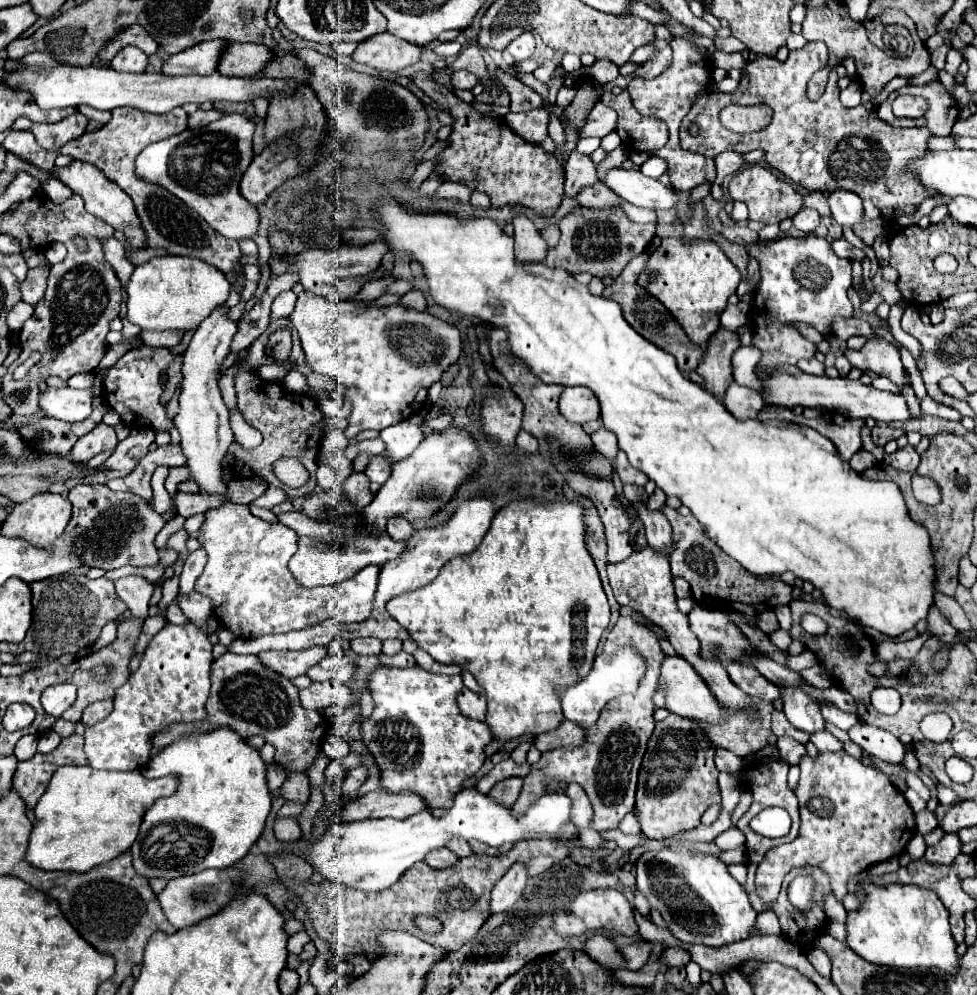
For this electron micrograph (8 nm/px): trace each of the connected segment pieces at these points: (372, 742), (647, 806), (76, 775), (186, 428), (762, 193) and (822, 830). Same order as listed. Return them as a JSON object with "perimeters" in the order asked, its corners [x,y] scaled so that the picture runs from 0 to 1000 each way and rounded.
{"perimeters":[[[[387,671],[379,683],[385,712],[377,724],[371,726],[371,742],[391,774],[391,792],[399,796],[422,794],[436,802],[440,812],[459,812],[469,798],[473,784],[485,780],[495,766],[495,752],[504,746],[499,728],[475,722],[469,712],[469,697],[473,693],[471,679],[438,677],[432,671]]],[[[686,718],[682,724],[671,726],[667,742],[663,744],[663,754],[657,764],[657,772],[655,772],[655,780],[653,780],[653,796],[651,796],[651,812],[655,816],[657,836],[661,840],[686,842],[686,840],[694,838],[696,834],[708,834],[716,828],[719,818],[729,808],[737,806],[735,774],[731,770],[731,758],[733,758],[733,750],[725,744],[723,736],[719,734],[719,730],[712,724],[704,724],[704,722]]],[[[61,770],[47,796],[43,798],[35,818],[35,834],[31,840],[31,850],[27,856],[27,864],[43,874],[70,874],[70,876],[90,876],[92,872],[119,862],[129,856],[141,840],[147,816],[168,800],[178,800],[182,792],[182,780],[166,780],[166,782],[149,782],[143,774],[133,776],[115,776],[115,774],[96,774],[94,770]]],[[[223,308],[201,332],[197,344],[188,354],[186,366],[186,394],[184,412],[178,418],[178,426],[186,438],[186,454],[190,458],[190,468],[194,470],[197,482],[203,486],[205,494],[213,498],[233,498],[233,484],[229,482],[227,462],[233,456],[233,448],[240,444],[237,432],[233,428],[233,410],[227,402],[223,380],[225,368],[235,358],[237,338],[242,336],[242,324],[231,320],[233,310]]],[[[768,167],[751,175],[745,195],[749,201],[759,201],[766,207],[768,221],[778,221],[782,225],[798,225],[802,219],[813,217],[821,209],[821,197],[809,185],[796,181],[788,171],[778,167]]],[[[837,756],[835,762],[821,760],[819,764],[819,784],[813,792],[813,798],[819,806],[819,822],[821,822],[821,834],[817,842],[809,848],[788,852],[782,860],[782,864],[776,870],[774,876],[774,898],[778,901],[780,907],[788,909],[796,903],[798,888],[802,880],[815,872],[815,870],[839,870],[847,880],[852,888],[852,896],[858,907],[864,905],[868,898],[868,884],[874,882],[876,878],[888,874],[895,868],[907,866],[915,860],[921,860],[927,854],[929,844],[938,838],[938,826],[936,826],[936,816],[931,814],[925,798],[915,792],[915,788],[897,772],[886,772],[880,764],[868,760],[866,756]]]]}

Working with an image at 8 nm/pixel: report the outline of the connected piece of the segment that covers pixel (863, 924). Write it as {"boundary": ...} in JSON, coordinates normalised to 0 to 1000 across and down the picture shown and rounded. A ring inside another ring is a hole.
{"boundary":[[[911,888],[909,892],[901,890],[886,890],[886,905],[878,917],[868,917],[868,951],[882,961],[884,965],[899,969],[899,971],[913,971],[913,973],[962,973],[970,979],[979,977],[981,973],[981,957],[979,947],[972,937],[970,915],[962,907],[962,903],[954,894],[946,894],[942,890],[921,890]]]}

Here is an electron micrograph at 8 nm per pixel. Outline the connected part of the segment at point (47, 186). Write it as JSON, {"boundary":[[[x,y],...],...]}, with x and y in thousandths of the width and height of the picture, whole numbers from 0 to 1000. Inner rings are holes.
{"boundary":[[[49,179],[45,185],[43,185],[43,191],[45,195],[55,203],[55,205],[63,205],[66,201],[70,201],[70,197],[74,197],[74,191],[70,187],[66,187],[61,181],[55,181],[55,179]]]}

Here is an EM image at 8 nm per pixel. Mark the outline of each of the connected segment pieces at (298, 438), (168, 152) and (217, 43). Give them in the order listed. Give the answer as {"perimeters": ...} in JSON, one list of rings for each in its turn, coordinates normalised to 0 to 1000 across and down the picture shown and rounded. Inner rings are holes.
{"perimeters":[[[[252,372],[246,374],[242,378],[242,396],[244,396],[244,410],[250,416],[250,422],[260,428],[262,432],[268,434],[270,444],[268,448],[260,450],[258,454],[248,452],[246,448],[237,446],[235,454],[242,458],[242,476],[248,480],[254,478],[266,478],[270,482],[274,482],[274,486],[280,486],[285,490],[289,490],[291,494],[295,494],[295,501],[301,503],[305,498],[313,498],[323,490],[323,444],[328,450],[328,440],[330,434],[323,430],[323,424],[330,420],[321,400],[317,398],[307,398],[307,396],[299,396],[293,390],[278,390],[278,386],[270,386],[262,372]],[[287,460],[303,460],[311,466],[311,470],[317,474],[317,482],[307,488],[307,490],[295,490],[293,486],[289,486],[280,474],[278,474],[278,466]]],[[[233,115],[205,131],[192,129],[186,135],[158,143],[139,159],[139,177],[182,197],[227,237],[240,241],[258,239],[264,231],[264,213],[246,197],[244,185],[260,159],[258,137],[262,125],[252,115]]],[[[213,40],[207,44],[201,44],[180,56],[174,56],[166,64],[168,76],[213,76],[221,70],[221,62],[225,58],[225,52],[229,48],[231,40]]]]}

